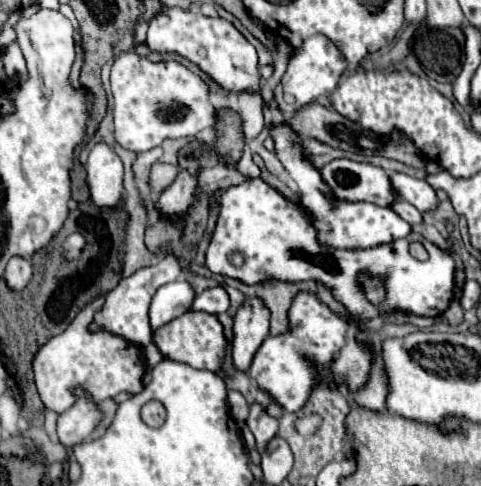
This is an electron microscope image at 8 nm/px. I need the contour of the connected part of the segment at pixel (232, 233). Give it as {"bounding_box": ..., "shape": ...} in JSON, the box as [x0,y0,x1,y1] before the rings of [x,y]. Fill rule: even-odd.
{"bounding_box":[205,177,453,319],"shape":[[[259,177],[223,189],[223,193],[219,197],[211,197],[209,203],[217,209],[217,225],[205,253],[205,265],[215,275],[239,279],[245,285],[263,281],[317,281],[331,291],[331,295],[347,309],[353,319],[371,319],[379,315],[377,309],[373,309],[365,297],[361,297],[361,289],[357,289],[355,275],[361,269],[385,277],[389,309],[401,307],[423,317],[437,317],[449,307],[453,299],[453,257],[419,233],[409,233],[403,239],[369,249],[327,247],[319,243],[319,231],[311,223],[311,217],[303,205],[285,199],[277,189],[269,187]],[[413,241],[421,241],[425,245],[429,251],[427,261],[417,261],[411,257],[409,243]],[[237,249],[245,253],[245,265],[241,269],[231,267],[227,261],[227,255]]]}

